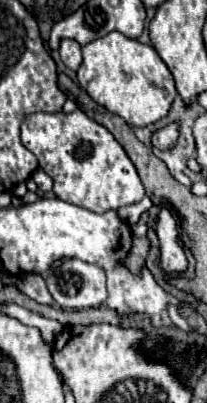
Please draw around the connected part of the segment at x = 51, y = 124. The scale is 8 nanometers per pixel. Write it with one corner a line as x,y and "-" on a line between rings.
80,108
74,112
30,114
22,124
22,144
38,158
40,168
54,180
54,194
90,212
118,210
136,204
144,196
140,176
120,142

